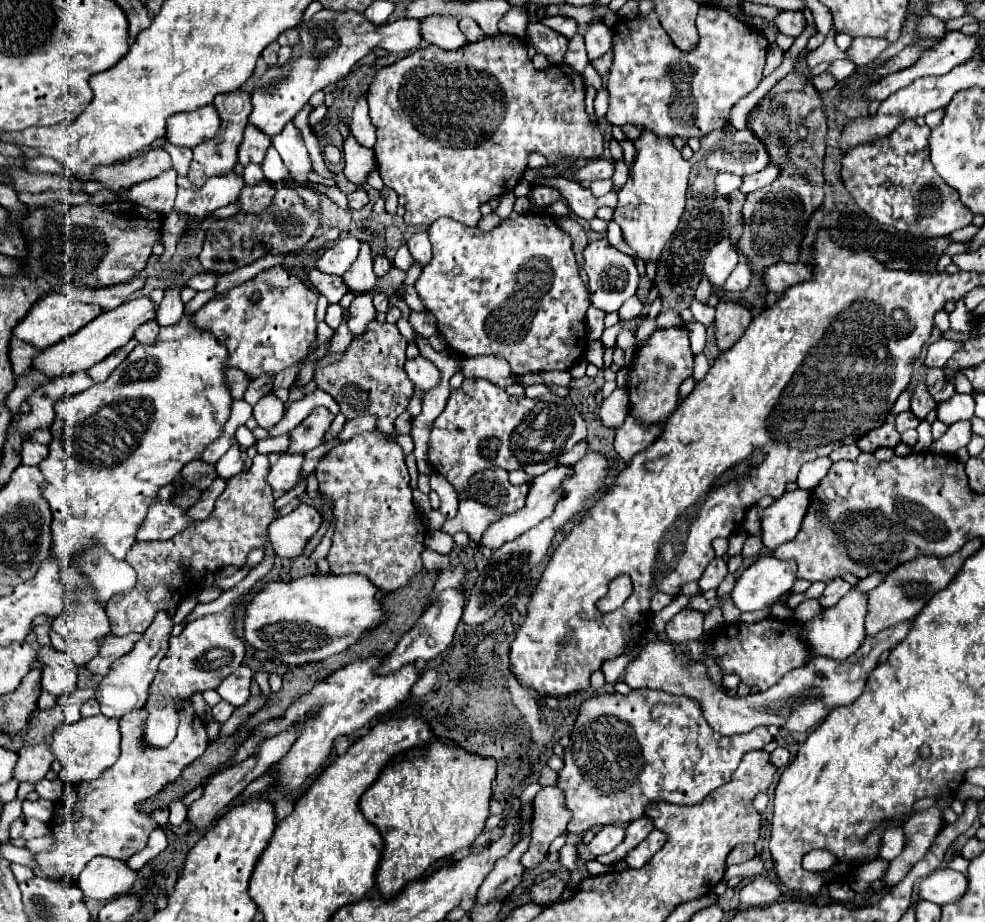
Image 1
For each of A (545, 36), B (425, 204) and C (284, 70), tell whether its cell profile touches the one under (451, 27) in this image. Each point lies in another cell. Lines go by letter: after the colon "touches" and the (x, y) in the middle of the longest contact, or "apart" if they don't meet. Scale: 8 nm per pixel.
A: apart
B: touches (447, 49)
C: touches (419, 30)

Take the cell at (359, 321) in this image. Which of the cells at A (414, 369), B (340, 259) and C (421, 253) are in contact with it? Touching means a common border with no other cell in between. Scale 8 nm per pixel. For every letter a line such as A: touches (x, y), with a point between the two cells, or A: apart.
A: apart
B: apart
C: apart

